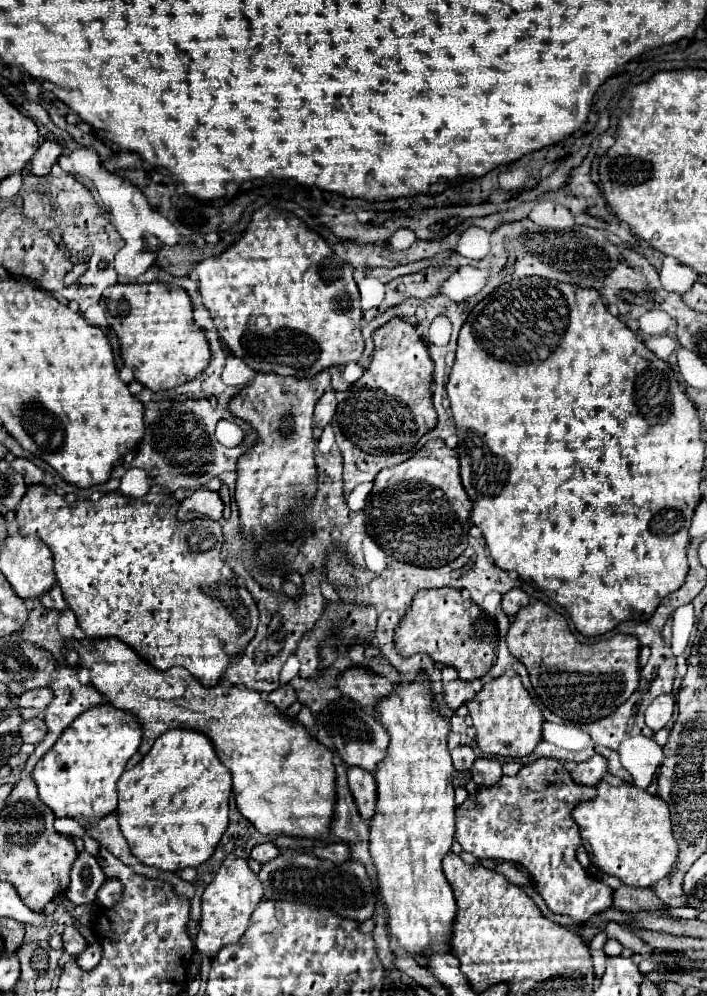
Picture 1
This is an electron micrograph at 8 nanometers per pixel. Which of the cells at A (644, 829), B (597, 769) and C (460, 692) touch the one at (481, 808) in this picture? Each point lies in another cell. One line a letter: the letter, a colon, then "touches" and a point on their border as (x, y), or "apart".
A: touches (573, 809)
B: touches (576, 782)
C: apart

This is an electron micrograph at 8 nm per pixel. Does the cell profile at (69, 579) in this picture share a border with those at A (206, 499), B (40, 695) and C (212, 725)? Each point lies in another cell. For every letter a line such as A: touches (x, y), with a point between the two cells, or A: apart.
A: touches (193, 517)
B: apart
C: touches (154, 666)

